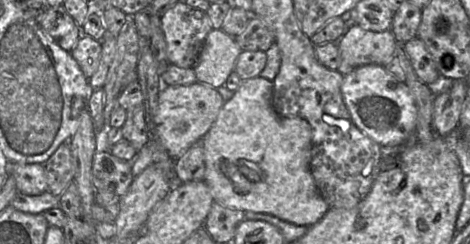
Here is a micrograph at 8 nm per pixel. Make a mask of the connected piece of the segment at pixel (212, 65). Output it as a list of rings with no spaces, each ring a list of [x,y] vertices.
[[[212,29],[194,66],[197,81],[215,89],[224,86],[229,75],[235,71],[241,52],[234,37],[221,29]]]

